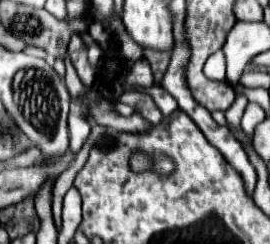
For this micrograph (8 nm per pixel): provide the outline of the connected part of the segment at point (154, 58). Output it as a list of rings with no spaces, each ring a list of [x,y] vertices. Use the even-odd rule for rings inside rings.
[[[144,49],[143,57],[148,61],[152,71],[154,71],[154,77],[156,77],[156,85],[161,86],[162,77],[168,68],[172,50],[168,52],[159,52],[151,49]]]

